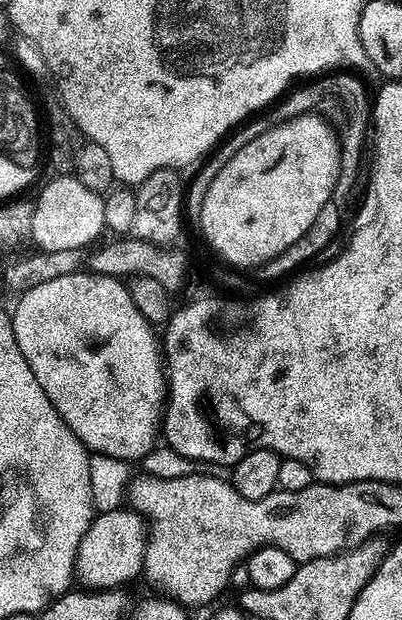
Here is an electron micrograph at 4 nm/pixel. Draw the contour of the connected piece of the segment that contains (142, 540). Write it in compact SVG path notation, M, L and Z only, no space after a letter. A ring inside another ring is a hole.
M119 508L103 514L95 513L84 540L76 552L74 572L83 587L92 590L112 590L122 588L125 582L143 573L142 561L146 551L148 527L141 514L129 508Z

